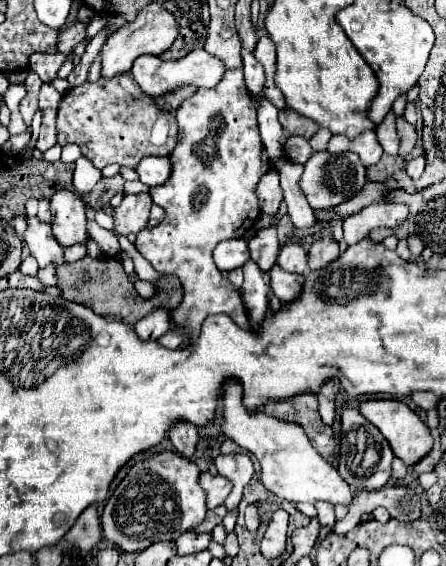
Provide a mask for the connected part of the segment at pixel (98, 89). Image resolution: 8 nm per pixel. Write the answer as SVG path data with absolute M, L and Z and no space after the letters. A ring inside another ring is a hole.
M130 72L118 74L112 80L100 78L98 82L84 82L80 86L68 90L62 96L62 102L58 106L58 144L60 146L66 146L70 142L78 144L82 148L82 156L86 156L98 170L102 170L108 164L136 168L144 156L168 156L174 150L176 140L178 140L178 126L176 126L176 120L172 118L172 114L164 114L154 104L154 98L150 98L148 94L144 94L140 90L140 86L136 86L136 80L132 78ZM160 116L166 116L166 120L168 120L168 136L162 146L154 146L150 142L150 134Z

